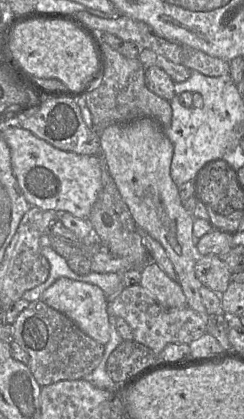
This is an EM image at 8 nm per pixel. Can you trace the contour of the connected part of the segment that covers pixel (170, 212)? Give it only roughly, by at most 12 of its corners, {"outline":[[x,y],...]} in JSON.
{"outline":[[154,119],[112,124],[100,157],[137,227],[160,242],[208,320],[194,217]]}

